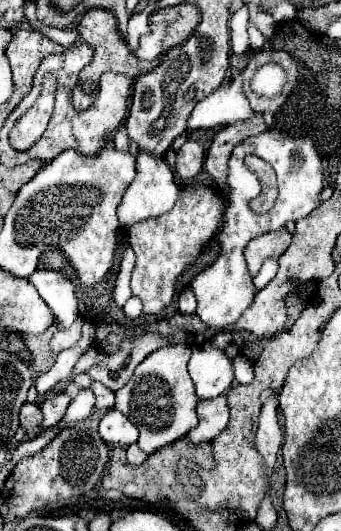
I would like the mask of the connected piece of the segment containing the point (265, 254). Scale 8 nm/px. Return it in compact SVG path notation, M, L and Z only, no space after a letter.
M280 228L276 232L268 232L268 234L262 234L254 240L250 240L250 244L244 250L244 258L246 258L250 274L256 276L266 258L284 254L288 244L290 244L290 232L286 228Z

